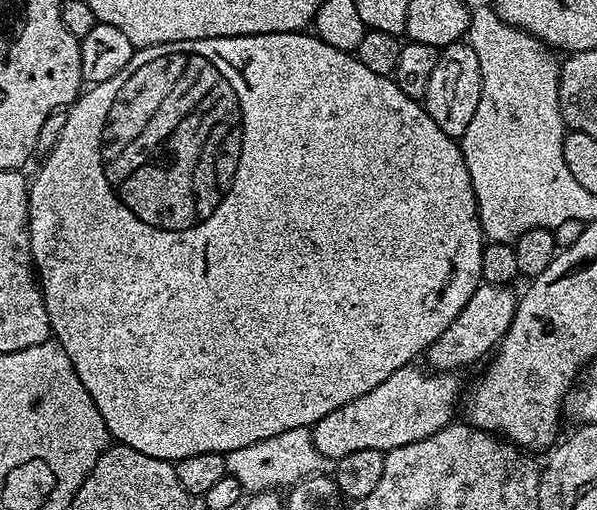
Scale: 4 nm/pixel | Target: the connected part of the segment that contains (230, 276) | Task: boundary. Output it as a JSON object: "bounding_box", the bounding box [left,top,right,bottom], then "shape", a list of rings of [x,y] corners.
{"bounding_box":[29,32,487,464],"shape":[[[294,32],[294,33],[292,33],[292,34],[248,34],[248,35],[247,35],[247,36],[235,36],[235,37],[234,37],[234,38],[200,38],[200,39],[199,39],[199,40],[179,40],[179,41],[178,41],[178,42],[168,42],[168,43],[167,43],[167,44],[155,44],[155,45],[154,45],[154,46],[143,46],[143,47],[140,47],[140,48],[137,48],[137,49],[134,49],[134,51],[133,51],[133,55],[132,55],[132,56],[131,56],[131,60],[127,60],[127,68],[123,68],[123,72],[119,72],[119,73],[118,73],[118,74],[116,74],[116,76],[111,76],[111,80],[103,80],[103,84],[99,84],[99,85],[98,85],[98,86],[94,86],[94,85],[90,85],[90,86],[89,86],[89,87],[88,87],[88,89],[86,89],[86,90],[85,90],[85,91],[84,91],[84,93],[82,93],[82,94],[81,94],[81,95],[80,95],[80,97],[78,97],[78,99],[77,99],[77,101],[76,101],[76,102],[74,102],[74,103],[73,103],[73,105],[72,105],[72,106],[70,106],[70,107],[68,107],[68,112],[69,112],[69,115],[68,115],[68,116],[67,116],[67,124],[63,124],[63,136],[59,136],[59,140],[58,140],[58,141],[57,141],[57,143],[56,143],[56,144],[55,144],[55,148],[54,148],[54,149],[53,149],[53,150],[52,150],[52,151],[51,151],[51,153],[49,153],[49,154],[47,154],[47,155],[44,155],[44,158],[43,158],[43,161],[42,161],[42,162],[45,162],[45,163],[43,163],[43,164],[42,164],[42,166],[41,166],[41,167],[39,167],[39,168],[38,168],[38,170],[37,170],[37,175],[35,175],[35,176],[34,176],[34,178],[31,178],[31,181],[30,181],[30,182],[29,182],[29,239],[30,239],[30,240],[31,240],[31,252],[32,252],[32,253],[33,253],[33,264],[34,264],[34,267],[35,267],[35,274],[36,274],[36,277],[37,277],[37,278],[38,278],[38,279],[39,279],[39,285],[40,285],[40,288],[41,288],[41,295],[42,295],[42,296],[43,296],[43,300],[44,300],[44,301],[45,301],[45,307],[46,307],[46,308],[47,308],[47,316],[48,316],[48,317],[49,317],[49,329],[50,329],[50,331],[51,331],[51,334],[52,334],[52,337],[53,337],[53,338],[54,338],[54,339],[55,339],[55,340],[56,340],[56,342],[58,342],[58,344],[60,344],[60,345],[61,345],[61,347],[62,347],[62,348],[63,348],[63,352],[67,352],[67,360],[71,360],[71,368],[75,368],[75,376],[79,376],[79,380],[83,380],[83,388],[87,388],[87,392],[88,392],[88,393],[89,393],[89,395],[90,395],[90,396],[91,396],[91,400],[95,400],[95,408],[99,408],[99,416],[103,416],[103,424],[107,424],[107,428],[108,428],[108,429],[109,429],[109,437],[110,437],[110,439],[112,439],[112,441],[113,441],[113,442],[114,442],[114,443],[117,443],[117,444],[120,444],[120,445],[123,445],[123,446],[130,446],[130,447],[131,447],[131,448],[135,448],[135,452],[143,452],[143,456],[155,456],[155,457],[156,457],[156,458],[162,458],[162,459],[163,459],[163,460],[167,460],[167,461],[168,461],[168,462],[171,462],[171,463],[174,463],[174,464],[176,464],[176,462],[178,462],[178,461],[179,461],[179,460],[183,460],[183,459],[184,459],[184,458],[186,458],[186,457],[187,457],[187,456],[199,456],[199,452],[215,452],[215,453],[216,453],[216,454],[223,454],[223,455],[227,455],[227,454],[230,454],[230,453],[231,453],[231,451],[233,451],[233,450],[234,450],[234,449],[235,449],[235,448],[247,448],[247,444],[255,444],[255,440],[267,440],[267,439],[268,439],[268,438],[270,438],[270,437],[271,437],[271,436],[279,436],[279,432],[291,432],[291,428],[303,428],[303,427],[304,427],[304,426],[308,426],[308,427],[310,427],[310,428],[312,428],[312,427],[313,427],[313,426],[314,426],[314,425],[315,425],[315,423],[317,423],[317,422],[318,422],[318,421],[319,421],[319,420],[323,420],[323,416],[327,416],[327,412],[335,412],[335,408],[343,408],[343,404],[347,404],[347,403],[348,403],[348,402],[350,402],[350,401],[351,401],[351,400],[355,400],[355,396],[363,396],[363,392],[371,392],[371,388],[379,388],[379,384],[383,384],[383,380],[387,380],[387,376],[391,376],[391,372],[395,372],[395,371],[396,371],[396,370],[398,370],[398,369],[399,369],[399,368],[403,368],[403,367],[404,367],[404,366],[407,366],[407,365],[410,365],[410,363],[412,363],[412,362],[413,362],[413,361],[414,361],[414,360],[417,360],[417,357],[419,357],[419,356],[420,356],[420,354],[421,354],[421,357],[422,357],[422,355],[424,355],[424,354],[425,354],[425,353],[426,353],[426,351],[428,351],[428,349],[429,349],[429,346],[430,346],[430,345],[431,345],[431,344],[432,344],[432,342],[434,342],[434,341],[435,341],[435,340],[439,340],[439,336],[443,336],[443,332],[447,332],[447,328],[448,328],[448,327],[449,327],[449,325],[450,325],[450,324],[451,324],[451,320],[455,320],[455,316],[459,316],[459,312],[463,312],[463,307],[464,307],[464,306],[465,306],[465,305],[466,305],[466,304],[467,304],[467,300],[471,300],[471,296],[472,296],[472,295],[473,295],[473,293],[474,293],[474,292],[475,292],[475,288],[476,288],[476,287],[477,287],[477,286],[479,286],[479,285],[482,285],[482,280],[481,280],[481,269],[482,269],[482,268],[483,268],[483,248],[484,248],[484,247],[485,247],[485,246],[486,246],[486,245],[487,245],[487,239],[486,239],[486,237],[485,237],[485,235],[484,235],[484,234],[482,234],[482,232],[481,232],[481,221],[480,221],[480,220],[479,220],[479,212],[478,212],[478,211],[477,211],[477,201],[476,201],[476,200],[475,200],[475,188],[471,188],[471,172],[467,172],[467,164],[466,164],[466,163],[465,163],[465,161],[464,161],[464,160],[463,160],[463,152],[462,152],[462,151],[461,151],[461,147],[460,147],[460,145],[459,145],[459,142],[458,142],[458,139],[456,139],[456,138],[452,138],[452,137],[451,137],[451,136],[447,136],[447,132],[443,132],[443,128],[439,128],[439,124],[435,124],[435,120],[431,120],[431,116],[430,116],[430,115],[429,115],[429,113],[427,113],[427,112],[426,112],[426,111],[425,111],[425,108],[424,108],[424,105],[422,105],[422,103],[421,103],[421,102],[420,102],[420,101],[418,101],[418,99],[415,99],[415,98],[409,98],[409,97],[408,97],[408,96],[406,96],[406,95],[405,95],[405,94],[404,94],[404,92],[402,92],[402,90],[401,90],[401,89],[400,89],[400,88],[399,88],[399,87],[397,87],[397,85],[396,85],[396,84],[394,84],[394,83],[393,83],[393,80],[392,80],[392,77],[389,77],[389,76],[386,76],[386,75],[384,75],[384,74],[380,74],[380,73],[379,73],[379,72],[370,72],[370,71],[369,71],[369,69],[368,69],[368,68],[367,68],[367,67],[365,67],[365,65],[363,65],[363,64],[359,64],[359,60],[358,60],[358,59],[357,59],[357,57],[356,57],[356,56],[354,56],[354,55],[353,55],[353,54],[352,54],[352,53],[349,53],[349,52],[347,52],[347,51],[340,51],[340,50],[338,50],[338,49],[337,49],[337,48],[333,48],[333,47],[331,47],[331,45],[330,45],[330,44],[325,44],[325,43],[324,43],[324,42],[323,42],[323,40],[322,40],[322,39],[321,39],[321,38],[318,38],[318,37],[317,37],[317,35],[316,35],[316,34],[315,34],[315,33],[313,33],[313,32]]]}

